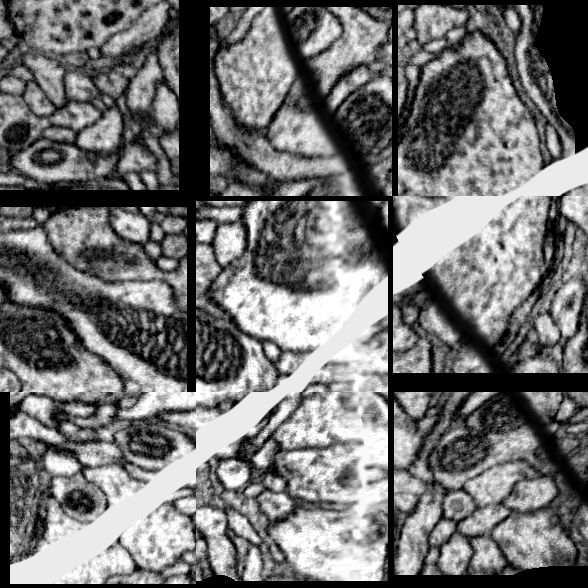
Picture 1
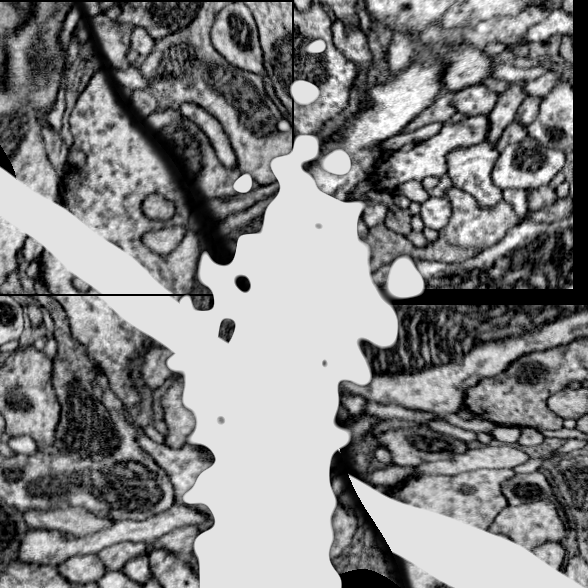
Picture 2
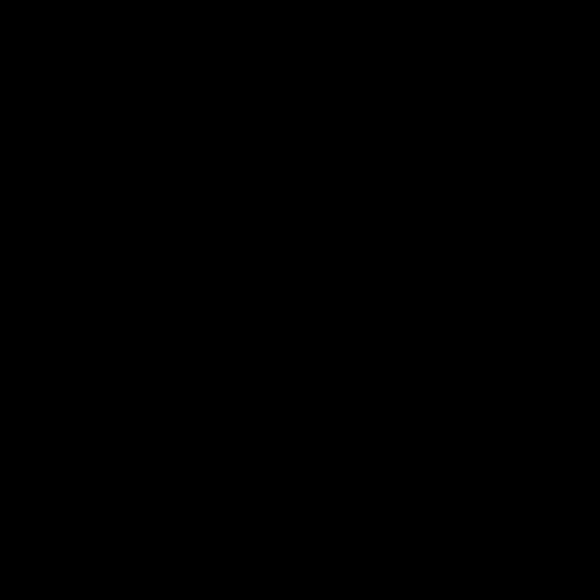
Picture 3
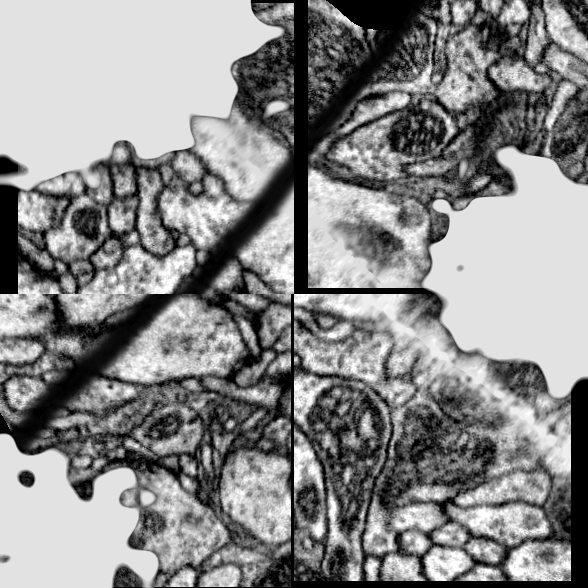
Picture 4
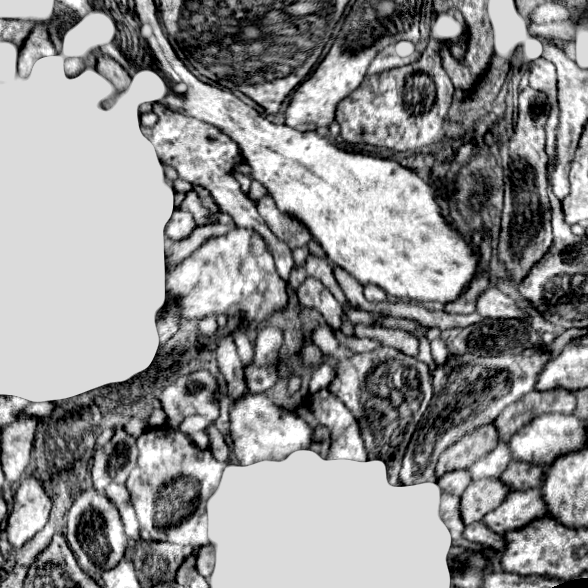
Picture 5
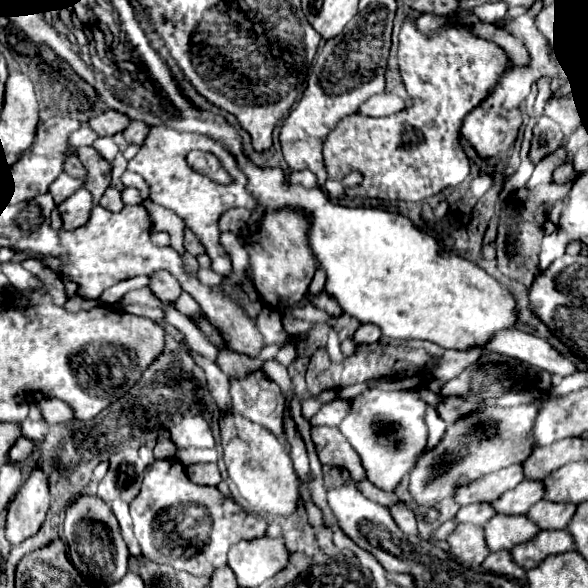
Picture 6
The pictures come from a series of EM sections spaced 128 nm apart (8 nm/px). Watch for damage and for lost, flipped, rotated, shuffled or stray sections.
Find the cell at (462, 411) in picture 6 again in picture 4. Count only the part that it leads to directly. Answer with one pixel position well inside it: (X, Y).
(363, 356)

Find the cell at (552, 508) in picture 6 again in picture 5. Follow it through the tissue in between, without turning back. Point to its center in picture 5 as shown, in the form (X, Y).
(520, 476)

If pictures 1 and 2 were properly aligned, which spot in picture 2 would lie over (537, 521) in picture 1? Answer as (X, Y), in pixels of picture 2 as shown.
(37, 575)

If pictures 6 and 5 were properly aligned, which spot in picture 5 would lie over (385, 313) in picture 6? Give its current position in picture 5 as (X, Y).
(385, 271)

